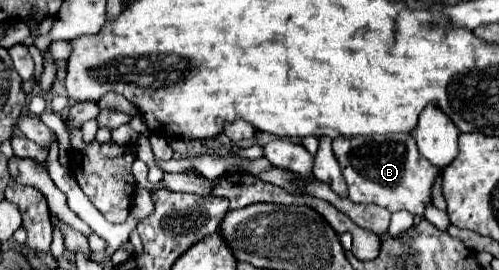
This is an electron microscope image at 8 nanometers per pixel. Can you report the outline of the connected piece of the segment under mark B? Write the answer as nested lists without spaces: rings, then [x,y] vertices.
[[[412,134],[336,138],[332,150],[340,162],[352,202],[376,204],[390,212],[408,210],[422,216],[424,206],[430,202],[430,188],[438,176],[438,168],[420,156]]]

